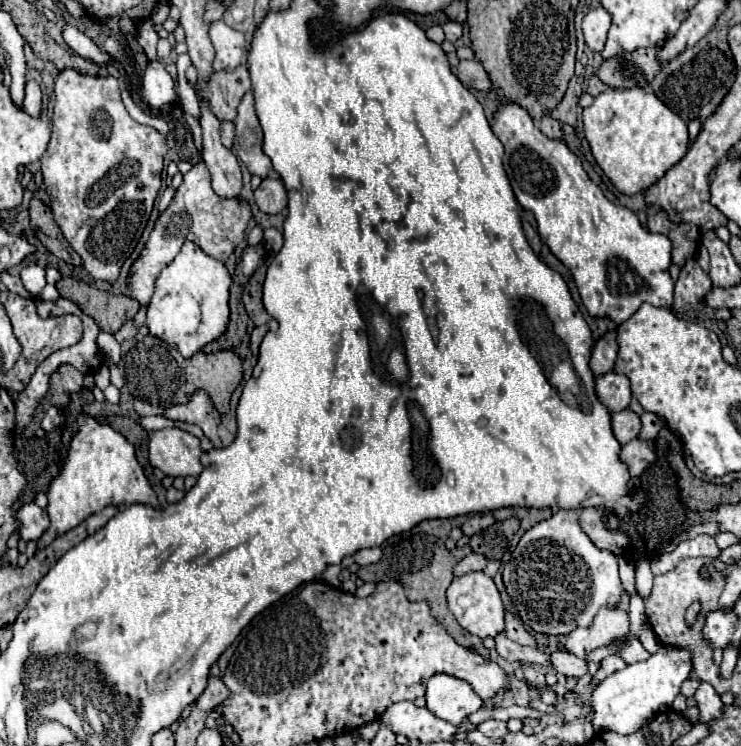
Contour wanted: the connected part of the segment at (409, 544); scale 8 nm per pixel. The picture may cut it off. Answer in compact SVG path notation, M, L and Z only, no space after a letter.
M401 533L401 535L395 535L391 539L387 539L383 543L383 559L375 565L369 565L369 567L359 567L357 571L357 577L363 579L363 581L389 581L389 579L395 579L403 585L405 589L405 595L409 601L427 601L429 607L431 607L431 613L433 617L447 629L447 633L463 647L467 649L475 649L477 653L485 655L487 657L487 649L483 647L481 639L467 633L453 617L453 613L449 611L447 607L447 587L451 585L453 581L453 567L457 565L457 561L461 561L467 553L469 553L469 545L465 545L463 549L455 549L455 551L449 551L445 547L445 543L433 535L427 535L427 533Z

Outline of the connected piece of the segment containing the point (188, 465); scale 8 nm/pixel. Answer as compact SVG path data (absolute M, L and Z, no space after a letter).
M167 427L161 431L153 431L149 435L149 463L171 477L187 477L187 475L197 477L203 471L203 465L199 461L201 453L203 451L201 451L199 439L179 427Z

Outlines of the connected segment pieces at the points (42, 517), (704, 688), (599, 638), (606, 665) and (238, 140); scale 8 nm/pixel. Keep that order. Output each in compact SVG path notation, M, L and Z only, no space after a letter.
M25 503L17 509L15 519L19 523L19 535L23 541L37 541L49 527L47 511L35 503Z
M701 683L701 687L695 693L695 699L697 699L700 717L697 721L691 723L691 730L698 724L705 722L705 719L715 717L717 711L719 711L719 707L723 705L721 699L719 699L719 695L715 693L715 689L709 683Z
M601 609L595 615L595 621L587 629L575 629L569 633L565 647L577 657L585 659L585 653L611 643L615 637L621 637L629 631L629 613L615 609Z
M609 655L609 657L605 657L603 661L601 661L601 669L593 675L593 681L597 683L597 681L603 681L605 677L609 677L611 673L615 673L615 671L619 671L619 669L623 669L627 663L621 659L621 657L615 657L615 655Z
M251 91L245 93L237 111L239 115L235 119L235 145L233 145L235 157L243 161L251 175L259 175L261 179L277 177L277 173L271 167L271 159L261 149L263 133L253 109Z

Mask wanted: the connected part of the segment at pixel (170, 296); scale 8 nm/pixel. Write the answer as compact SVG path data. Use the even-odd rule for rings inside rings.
M185 241L177 257L155 281L155 293L145 319L149 333L175 347L183 357L191 357L225 331L229 321L229 287L231 275L227 267L203 253L193 241Z

